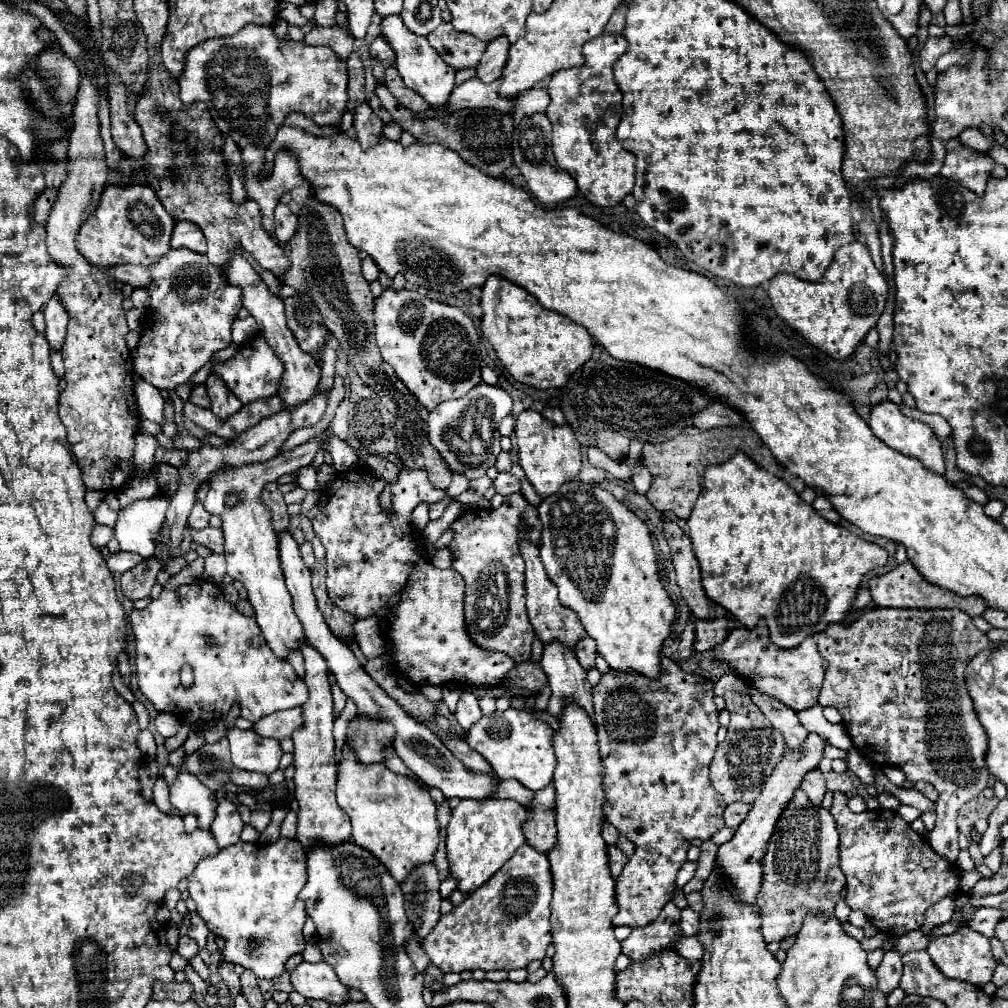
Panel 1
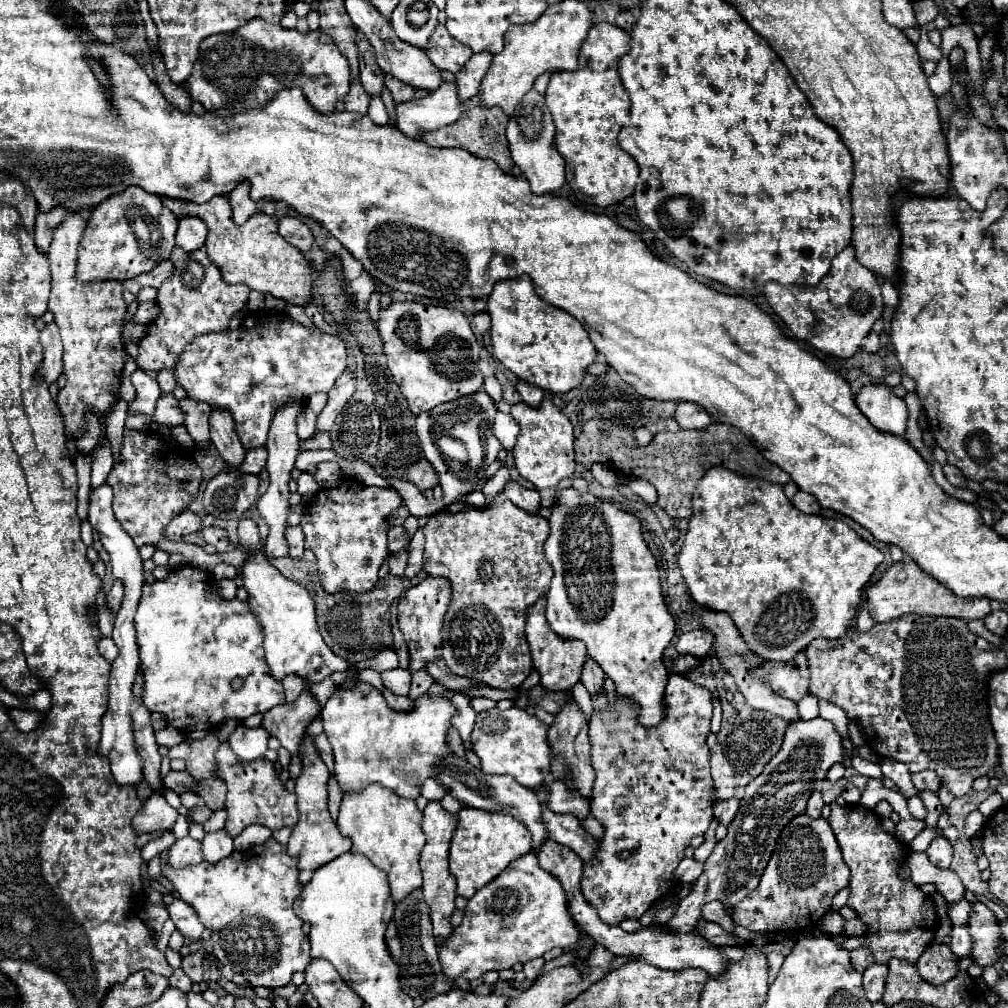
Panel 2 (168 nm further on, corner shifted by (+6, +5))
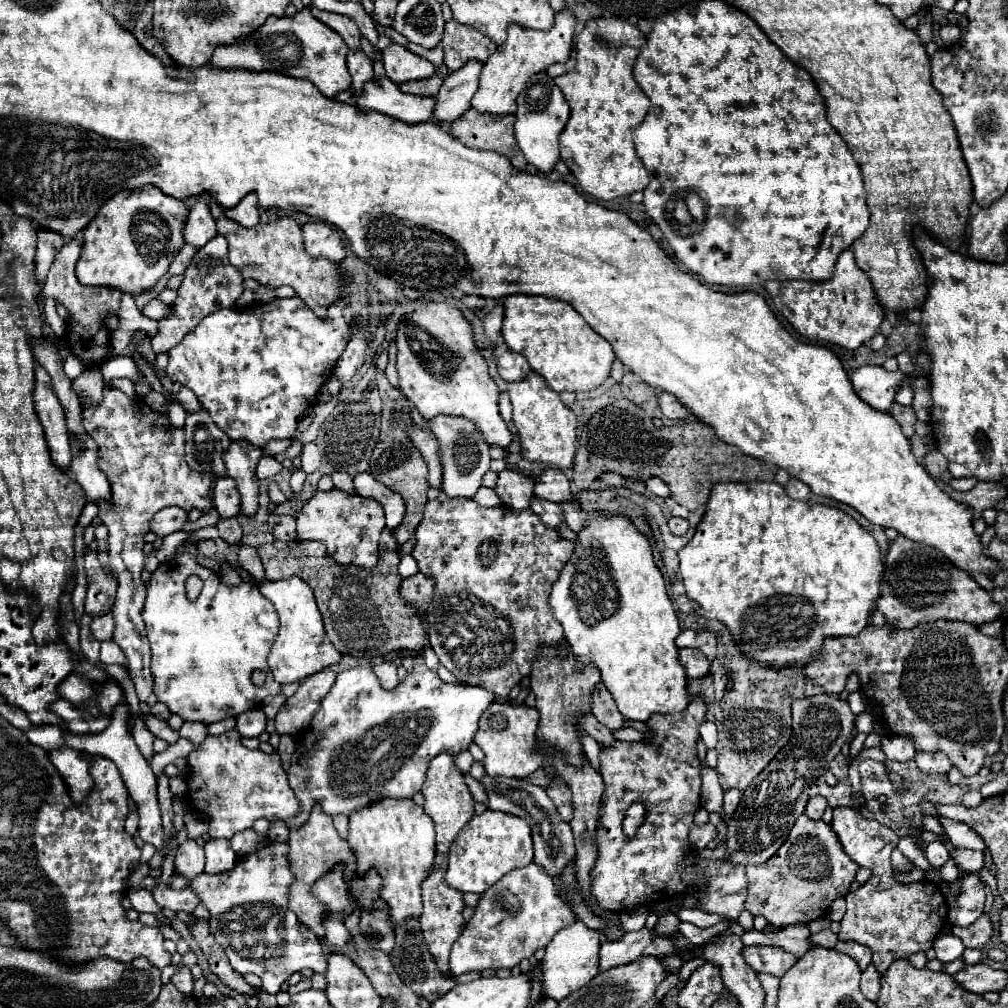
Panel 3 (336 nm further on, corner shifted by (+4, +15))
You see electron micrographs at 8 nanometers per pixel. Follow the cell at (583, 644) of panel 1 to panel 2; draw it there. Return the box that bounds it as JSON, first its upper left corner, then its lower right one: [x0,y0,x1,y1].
[581,659,605,695]

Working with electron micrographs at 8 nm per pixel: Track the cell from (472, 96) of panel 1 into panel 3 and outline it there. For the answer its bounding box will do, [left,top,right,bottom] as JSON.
[353,77,435,123]

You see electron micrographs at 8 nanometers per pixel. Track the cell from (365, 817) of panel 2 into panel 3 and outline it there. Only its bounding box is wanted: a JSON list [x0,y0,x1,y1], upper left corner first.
[347,797,435,925]

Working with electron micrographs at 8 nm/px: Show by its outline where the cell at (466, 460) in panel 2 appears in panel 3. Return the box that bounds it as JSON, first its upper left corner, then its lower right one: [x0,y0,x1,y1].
[413,411,491,497]

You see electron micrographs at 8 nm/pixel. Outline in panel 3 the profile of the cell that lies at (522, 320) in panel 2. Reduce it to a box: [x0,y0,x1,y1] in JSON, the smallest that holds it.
[501,293,615,393]

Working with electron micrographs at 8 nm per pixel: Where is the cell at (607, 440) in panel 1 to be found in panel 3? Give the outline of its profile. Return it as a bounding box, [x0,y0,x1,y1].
[573,399,777,511]

